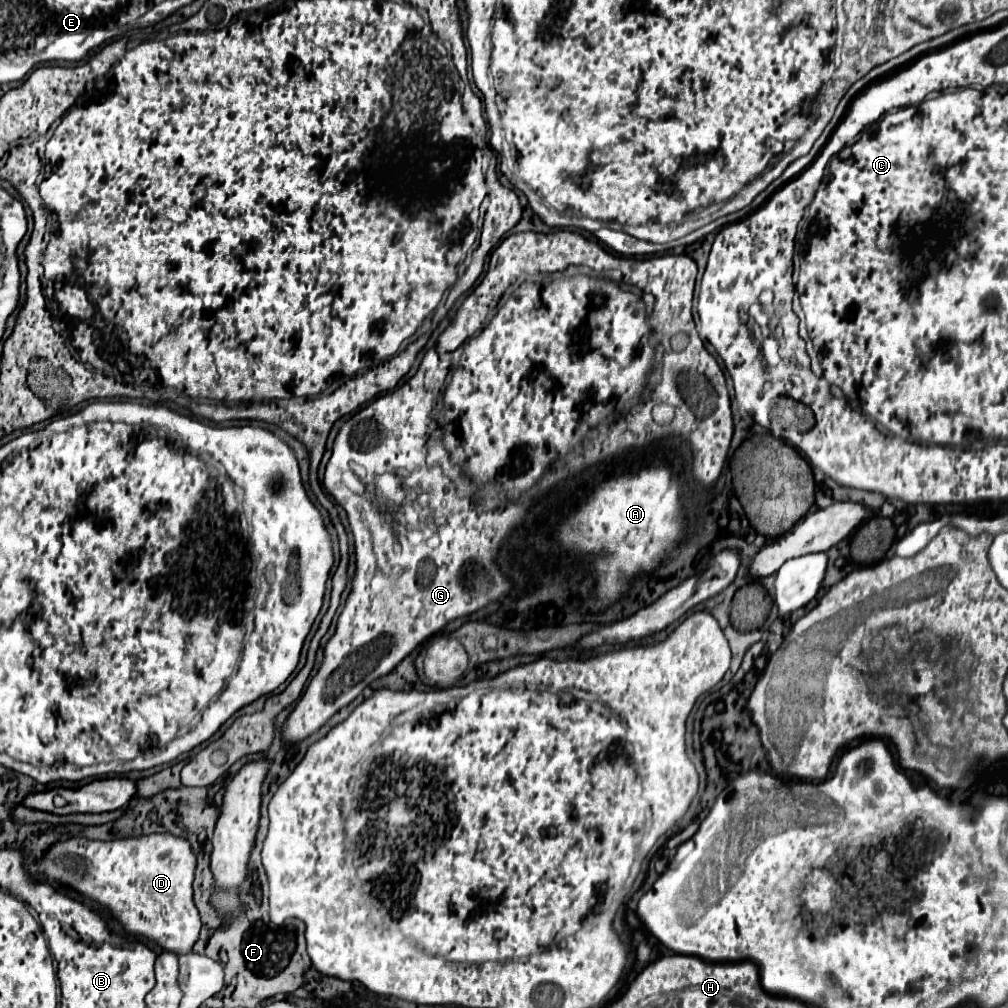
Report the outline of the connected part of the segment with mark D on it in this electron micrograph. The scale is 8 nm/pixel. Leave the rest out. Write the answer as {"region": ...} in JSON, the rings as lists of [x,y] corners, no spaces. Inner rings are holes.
{"region":[[[150,834],[114,842],[70,838],[54,844],[38,862],[52,886],[66,884],[88,900],[108,908],[130,934],[154,940],[168,952],[192,950],[200,932],[200,916],[192,900],[196,856],[186,840],[170,834]],[[74,866],[74,868],[70,868]],[[62,870],[68,870],[62,874]]]}

